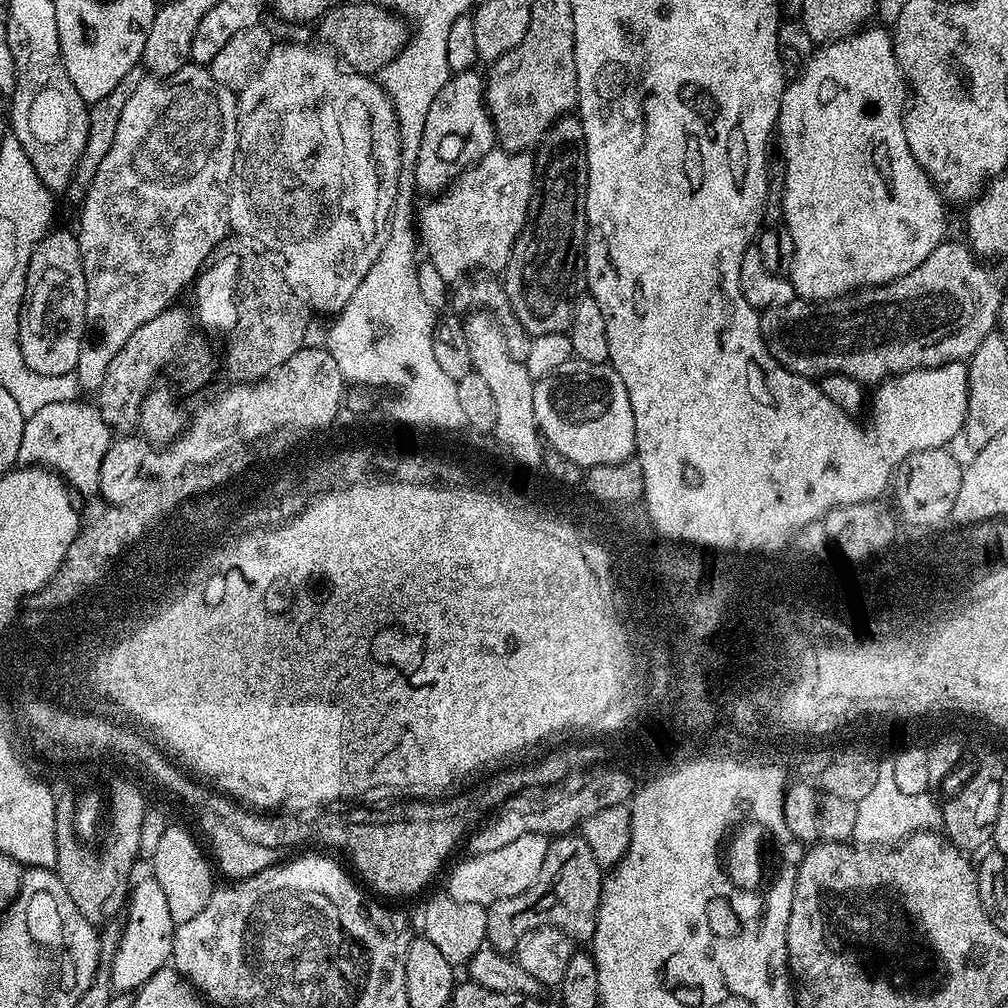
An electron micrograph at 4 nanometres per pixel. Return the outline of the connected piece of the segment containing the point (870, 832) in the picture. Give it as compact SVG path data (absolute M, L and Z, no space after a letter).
M884 780L884 788L880 788L880 784L874 782L874 790L870 790L866 798L855 804L856 822L852 840L860 846L895 846L901 840L907 840L909 836L925 829L939 829L942 824L942 808L929 796L927 791L905 794L897 787L888 788L888 780Z

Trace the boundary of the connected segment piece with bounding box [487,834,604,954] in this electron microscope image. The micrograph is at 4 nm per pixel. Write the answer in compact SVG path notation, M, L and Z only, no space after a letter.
M580 834L555 837L546 850L546 862L538 878L522 894L502 898L487 905L487 943L505 954L515 953L521 940L534 928L561 928L573 941L591 941L596 929L600 891L604 885L602 869L590 846Z

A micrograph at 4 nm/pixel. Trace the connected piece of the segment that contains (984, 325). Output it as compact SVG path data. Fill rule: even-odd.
M956 238L945 239L937 248L930 250L930 255L926 257L926 262L922 262L922 266L914 266L914 270L910 270L910 274L906 274L897 280L892 280L889 284L877 284L874 288L857 290L849 295L839 296L836 300L813 302L797 298L786 306L763 309L760 312L760 333L764 339L764 345L768 347L768 353L782 367L791 372L797 372L799 376L819 378L841 372L850 378L854 378L862 386L869 386L868 384L876 386L885 380L891 380L893 376L901 376L914 370L937 368L943 364L967 362L971 360L974 350L978 350L978 346L982 346L982 338L986 338L997 327L1000 319L1002 298L1006 295L1006 288L1000 285L999 278L984 264L987 263L981 262L976 253L969 249L967 243L961 242Z

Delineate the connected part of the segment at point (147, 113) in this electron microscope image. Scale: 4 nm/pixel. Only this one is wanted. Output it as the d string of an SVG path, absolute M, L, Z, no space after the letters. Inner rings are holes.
M191 62L169 76L145 78L122 110L114 142L80 212L80 257L86 274L86 343L78 350L74 373L81 389L99 390L110 362L138 326L173 307L176 295L191 285L229 235L228 189L236 165L237 93L218 86L207 67Z

